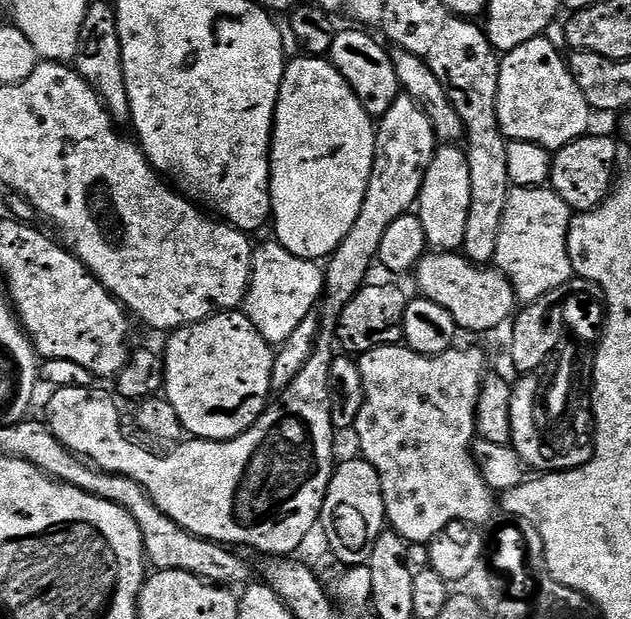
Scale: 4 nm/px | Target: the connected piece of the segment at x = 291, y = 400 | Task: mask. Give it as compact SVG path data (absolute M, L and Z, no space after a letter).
M406 95L399 96L393 103L393 107L389 107L389 111L385 111L385 115L378 118L377 128L375 130L375 162L373 163L373 171L371 172L369 187L365 195L365 203L361 203L361 211L357 215L357 223L353 223L353 227L349 227L349 235L345 235L345 239L337 246L335 252L331 254L325 265L323 296L321 298L321 328L319 336L315 338L315 350L313 351L313 355L309 355L309 363L305 363L305 367L301 367L301 375L297 375L297 379L293 379L293 383L289 383L289 387L282 390L282 392L268 404L267 410L265 410L244 433L228 441L187 439L182 443L176 444L174 448L172 448L175 449L172 453L167 453L162 457L159 453L150 453L149 450L142 449L137 442L130 441L130 439L119 430L119 417L115 414L116 398L112 396L110 392L107 394L102 387L93 389L89 387L65 387L64 389L55 389L54 392L52 392L52 397L47 401L47 417L45 416L45 423L51 428L53 435L57 435L57 439L61 439L61 443L66 449L79 454L84 461L94 465L96 469L102 469L105 473L116 473L117 475L123 475L129 479L133 479L147 492L147 498L158 507L164 515L169 519L173 519L173 523L177 523L185 531L192 533L194 537L204 537L206 541L214 541L224 547L239 547L235 545L244 545L247 549L256 549L257 552L267 553L266 555L270 555L271 557L287 557L288 555L298 554L302 541L305 539L305 535L312 530L314 525L320 524L323 516L323 500L327 494L327 488L331 482L331 476L335 473L335 466L337 464L337 456L335 457L335 437L337 437L337 430L331 426L331 416L329 415L329 367L337 355L337 326L339 316L343 308L349 303L349 299L353 299L353 295L357 295L357 291L368 284L369 277L367 277L367 272L370 271L371 264L373 266L376 264L379 248L381 247L381 238L385 236L385 231L397 219L401 219L401 215L410 213L416 208L419 200L419 192L421 191L421 183L425 183L425 171L429 167L429 163L433 163L436 148L437 142L433 127L429 123L425 111L413 98Z

